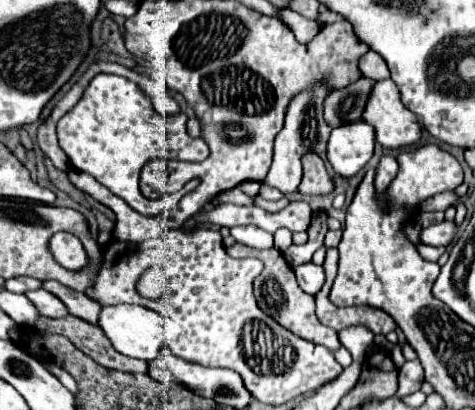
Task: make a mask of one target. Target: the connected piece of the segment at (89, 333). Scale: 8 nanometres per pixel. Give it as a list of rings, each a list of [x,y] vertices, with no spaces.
[[[73,315],[63,319],[49,319],[43,317],[37,321],[35,329],[41,333],[53,333],[53,335],[65,335],[75,343],[77,349],[81,349],[85,355],[93,357],[99,365],[107,369],[127,371],[127,373],[147,373],[149,363],[125,357],[119,351],[115,351],[107,339],[107,335],[101,331],[101,327],[91,325],[83,319],[77,319]]]

